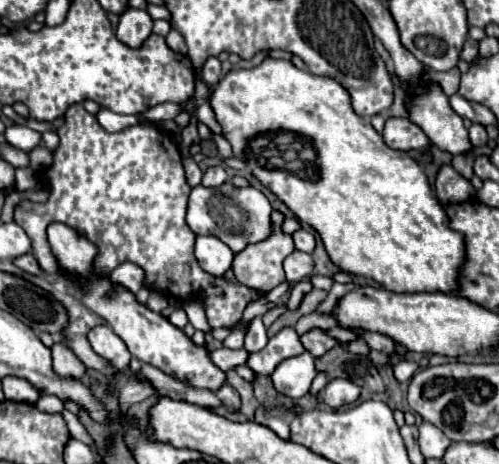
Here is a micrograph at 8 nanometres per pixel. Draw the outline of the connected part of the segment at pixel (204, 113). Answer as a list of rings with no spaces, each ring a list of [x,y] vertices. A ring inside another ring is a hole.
[[[205,102],[205,104],[199,106],[199,110],[197,110],[197,120],[205,122],[215,134],[221,134],[221,126],[215,122],[215,116],[213,116],[213,110],[211,110],[209,102]]]

